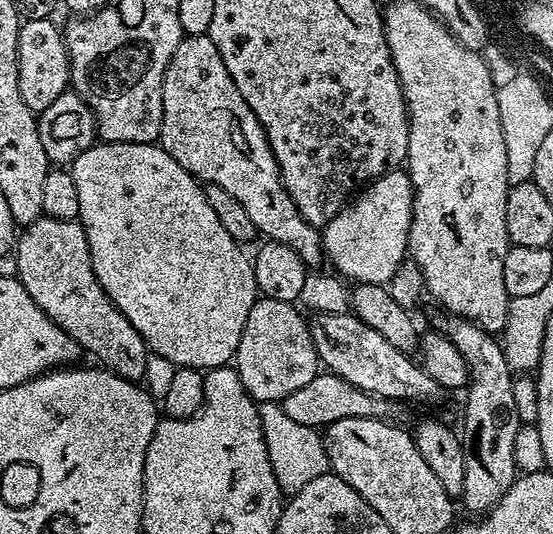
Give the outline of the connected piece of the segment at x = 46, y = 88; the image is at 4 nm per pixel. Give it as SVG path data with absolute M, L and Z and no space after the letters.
M52 17L29 18L22 21L19 28L19 44L17 45L17 67L19 68L19 96L23 96L23 104L34 112L47 108L47 104L59 100L59 96L70 89L69 84L69 53L65 47L62 29L53 23Z

